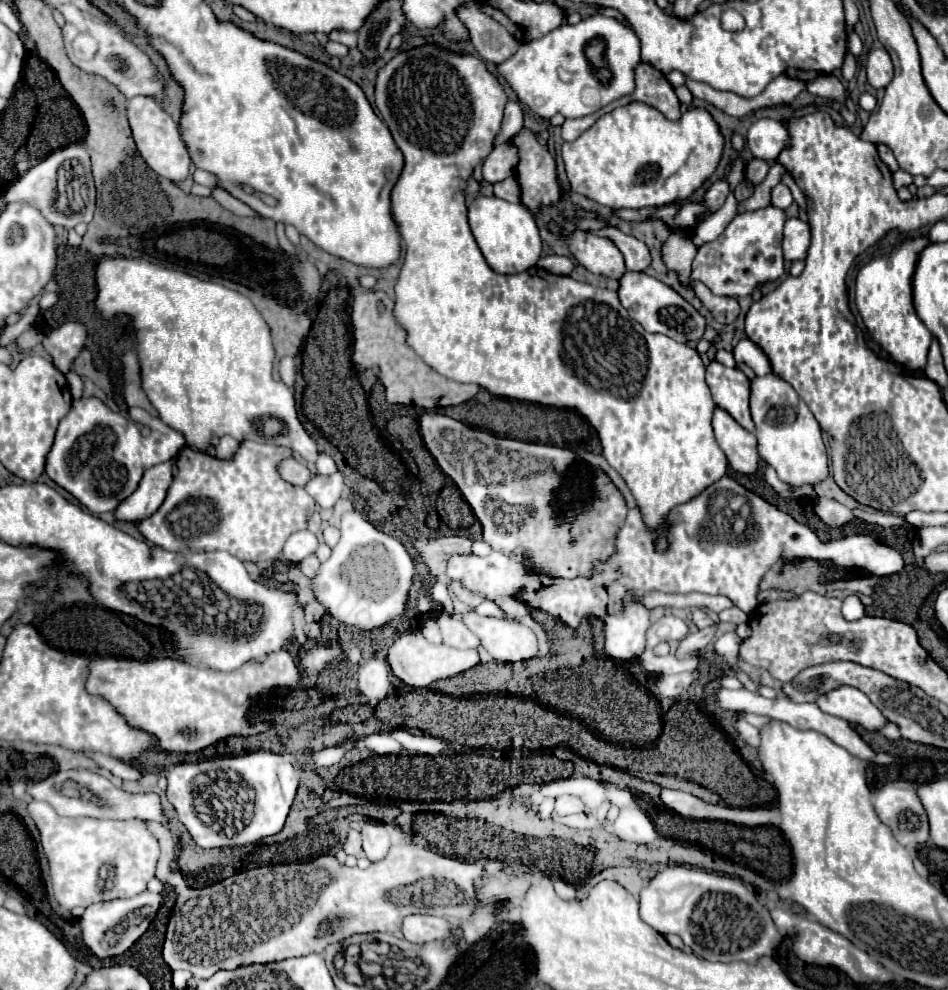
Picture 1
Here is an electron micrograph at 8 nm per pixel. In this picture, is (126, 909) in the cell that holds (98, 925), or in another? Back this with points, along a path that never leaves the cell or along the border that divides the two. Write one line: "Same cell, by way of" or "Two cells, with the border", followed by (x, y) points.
Same cell, by way of (112, 921)

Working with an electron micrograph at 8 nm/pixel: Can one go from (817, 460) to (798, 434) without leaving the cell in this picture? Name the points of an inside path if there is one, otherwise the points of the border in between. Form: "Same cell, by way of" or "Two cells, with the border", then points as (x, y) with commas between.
Same cell, by way of (818, 459)

